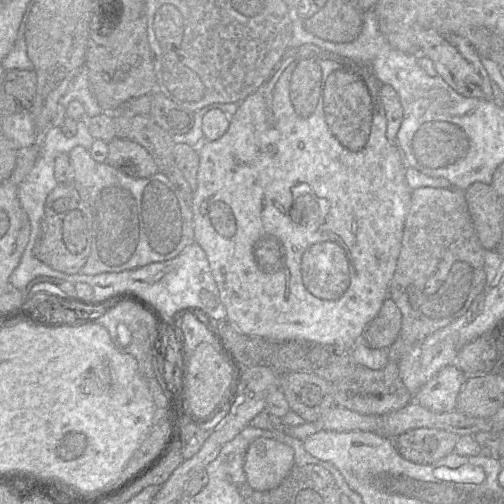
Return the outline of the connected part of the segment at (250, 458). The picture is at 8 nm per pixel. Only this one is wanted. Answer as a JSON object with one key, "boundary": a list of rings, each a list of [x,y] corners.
{"boundary":[[[259,437],[249,445],[245,454],[246,482],[254,490],[270,490],[284,480],[294,465],[294,451],[290,446]]]}

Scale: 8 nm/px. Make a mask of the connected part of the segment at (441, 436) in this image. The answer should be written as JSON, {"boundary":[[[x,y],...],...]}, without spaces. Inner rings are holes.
{"boundary":[[[420,428],[396,437],[394,445],[406,460],[427,465],[453,453],[460,436],[439,429]]]}

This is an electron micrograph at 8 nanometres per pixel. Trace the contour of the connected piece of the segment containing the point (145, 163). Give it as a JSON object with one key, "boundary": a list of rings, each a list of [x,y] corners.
{"boundary":[[[123,138],[108,142],[106,162],[131,177],[147,178],[159,171],[155,160],[143,146]]]}

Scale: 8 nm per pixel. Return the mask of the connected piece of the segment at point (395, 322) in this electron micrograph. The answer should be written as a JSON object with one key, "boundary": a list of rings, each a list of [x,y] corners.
{"boundary":[[[387,297],[378,314],[364,329],[362,342],[370,348],[389,348],[399,335],[401,323],[399,308]]]}

